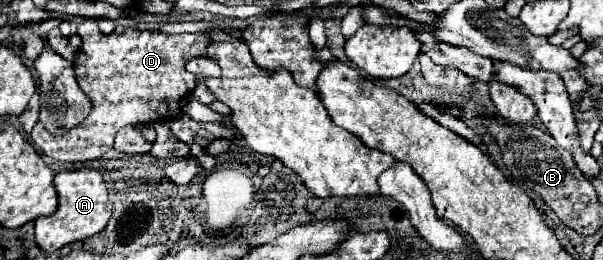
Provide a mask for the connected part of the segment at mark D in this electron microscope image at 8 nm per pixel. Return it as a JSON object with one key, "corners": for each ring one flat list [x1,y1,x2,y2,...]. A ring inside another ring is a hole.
{"corners":[[95,20,81,22,77,32,83,38,81,50,77,50,75,56,75,74,81,90,91,100,91,112,89,116,75,128,65,130,63,136,55,136,41,122,37,122,31,130,33,144,47,154,53,160,65,160,65,162,83,162,101,158,105,152,113,148,113,136,125,126,125,124,145,124,145,122,161,122,169,120,173,116,179,116,183,112,183,98,195,88,195,78,185,70,185,62,195,56,207,56,207,34,163,34,157,30,139,30,135,26,117,26,111,34,103,34,97,28]]}

